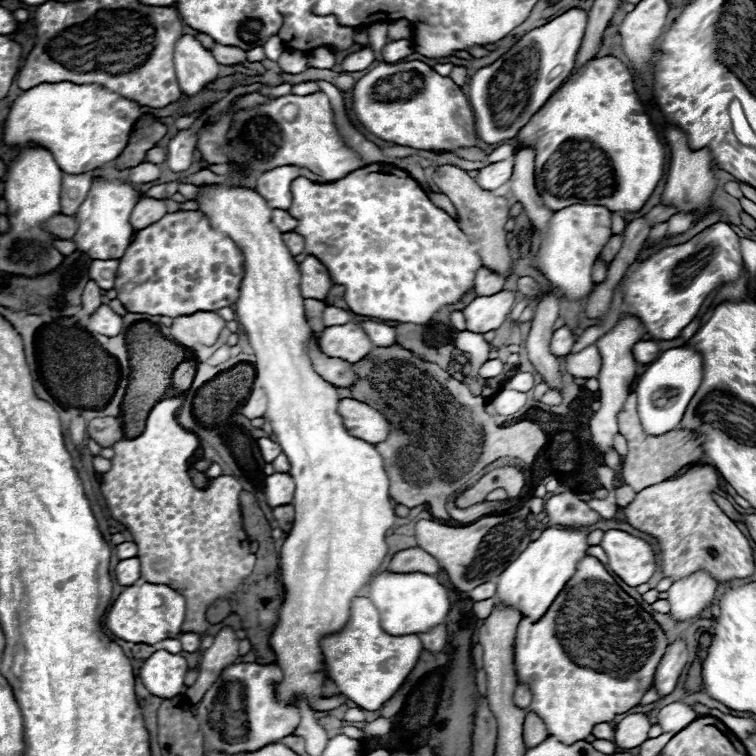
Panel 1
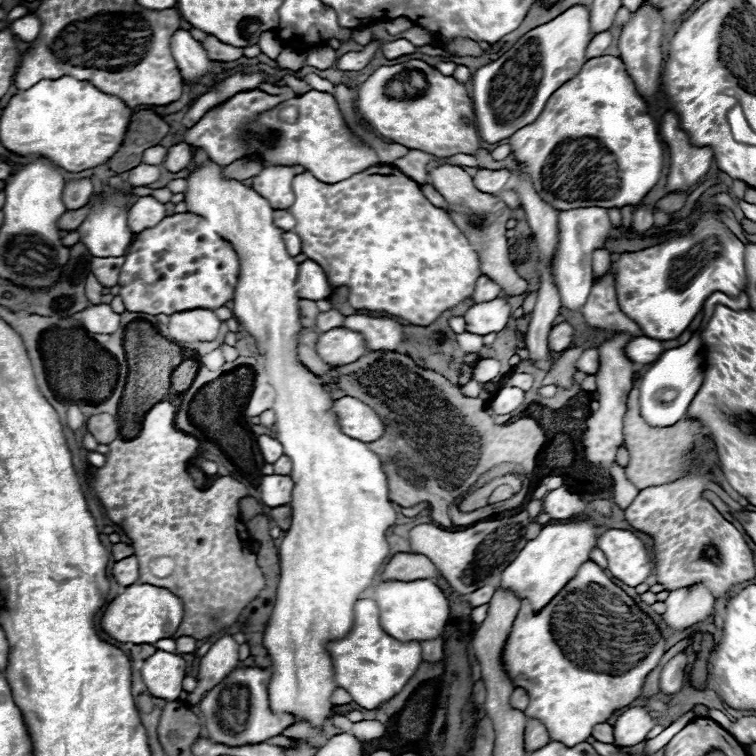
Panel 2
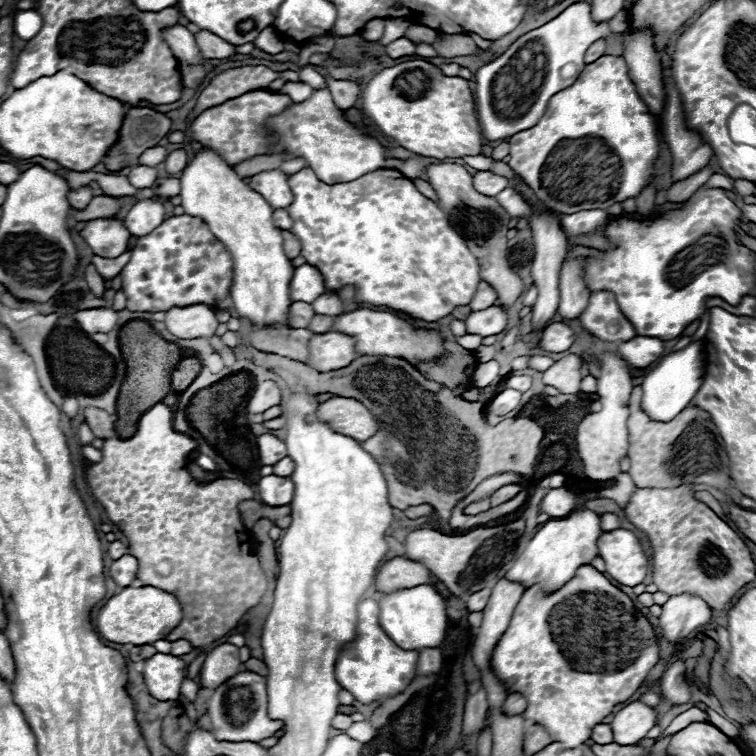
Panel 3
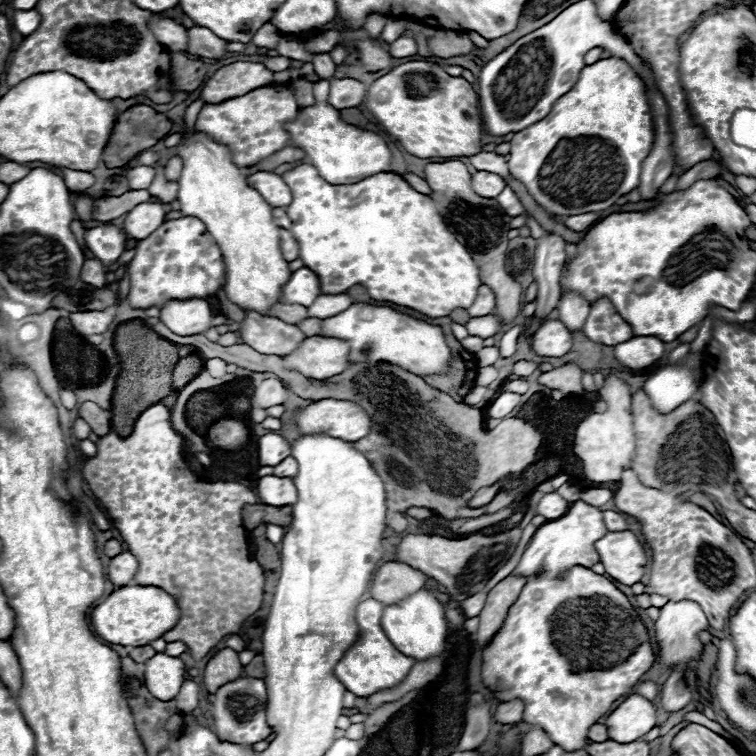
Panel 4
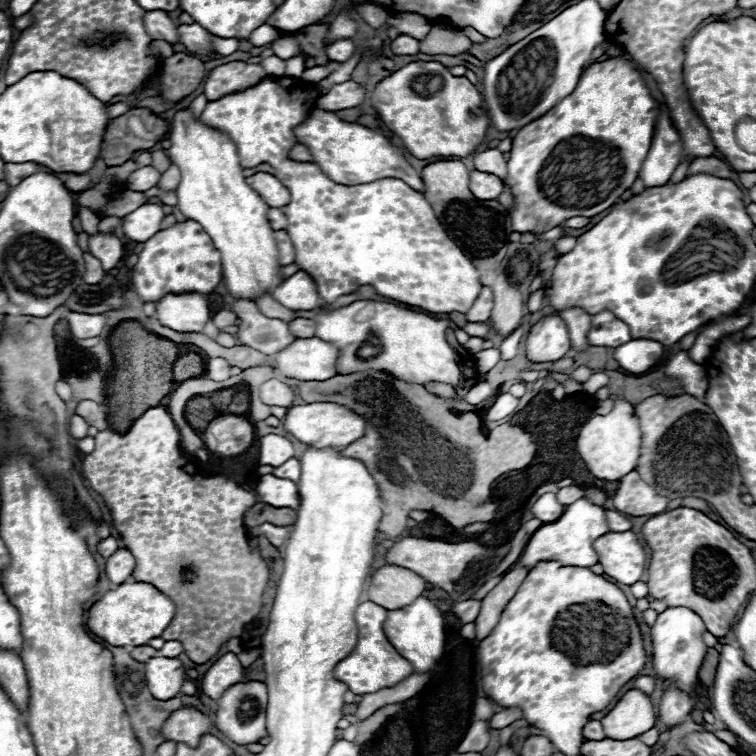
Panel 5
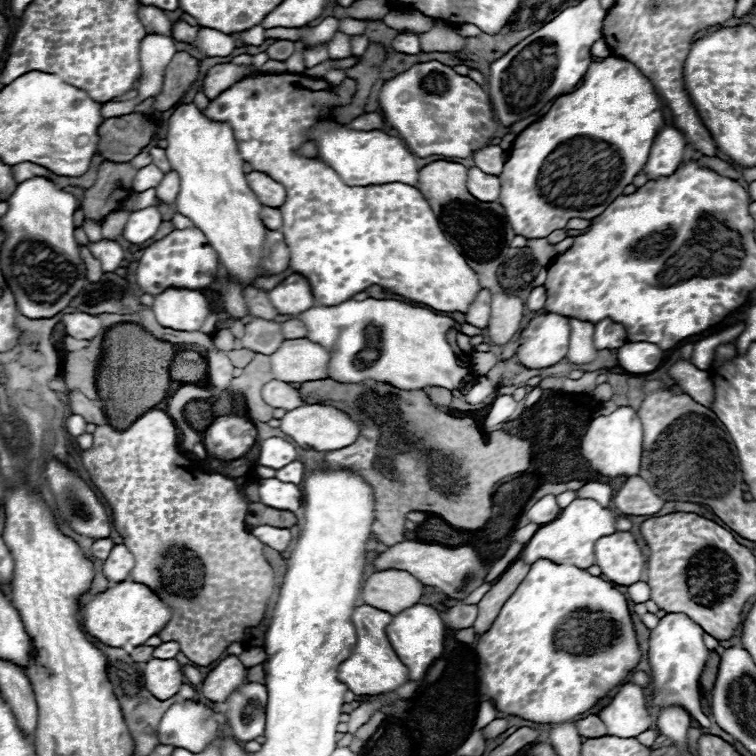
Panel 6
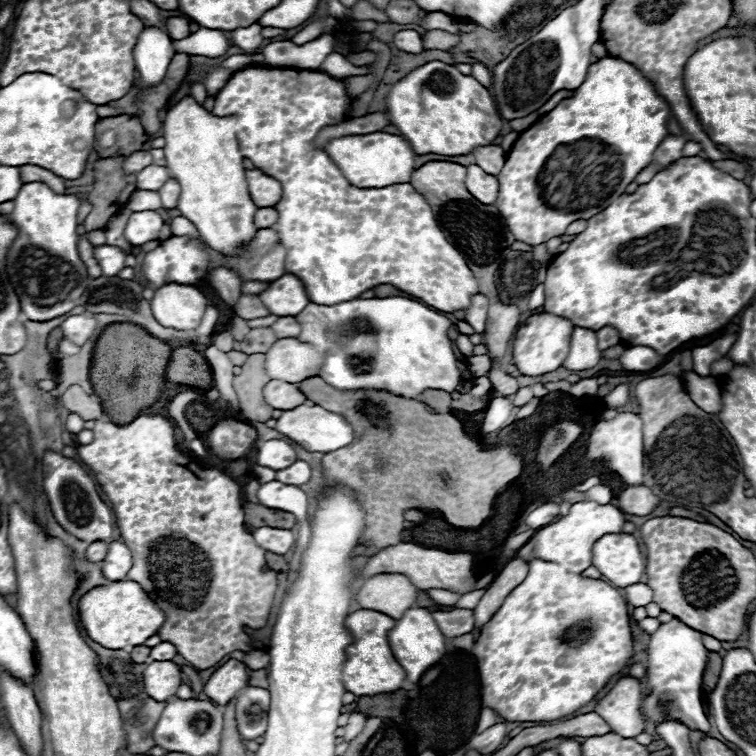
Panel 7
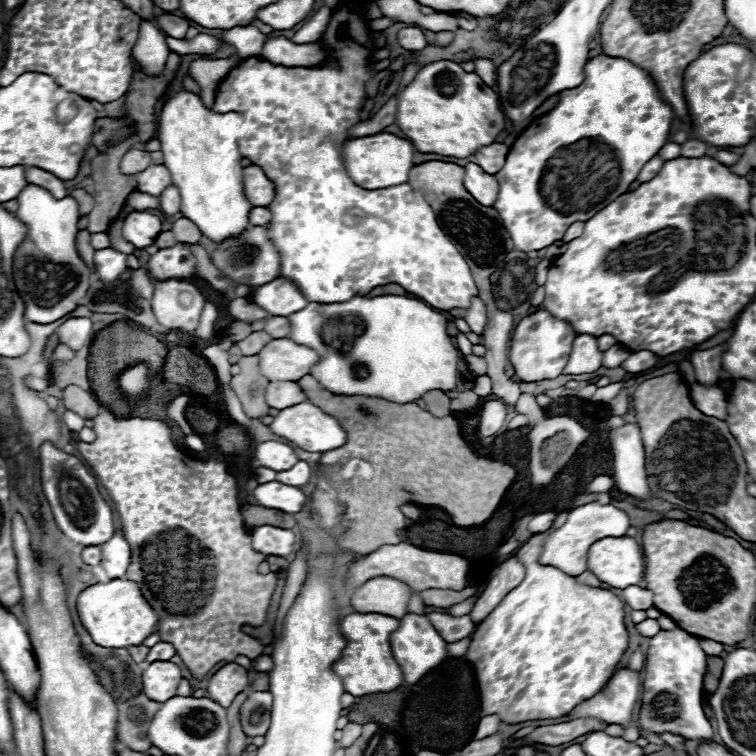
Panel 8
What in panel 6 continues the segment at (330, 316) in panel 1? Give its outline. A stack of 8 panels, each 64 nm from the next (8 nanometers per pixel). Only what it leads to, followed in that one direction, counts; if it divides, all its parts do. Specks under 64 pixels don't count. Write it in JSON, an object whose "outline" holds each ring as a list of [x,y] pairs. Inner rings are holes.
{"outline":[[[298,318],[282,322],[282,332],[286,332],[286,338],[290,338],[290,340],[292,338],[306,338],[306,334],[308,334],[304,322],[298,320]]]}

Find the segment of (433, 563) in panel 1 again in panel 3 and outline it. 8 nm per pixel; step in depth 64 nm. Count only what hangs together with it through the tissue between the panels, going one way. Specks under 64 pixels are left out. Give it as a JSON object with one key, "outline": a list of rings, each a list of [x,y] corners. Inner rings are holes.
{"outline":[[[396,556],[388,560],[376,574],[376,590],[392,592],[394,588],[412,588],[414,584],[426,584],[434,574],[416,560]]]}

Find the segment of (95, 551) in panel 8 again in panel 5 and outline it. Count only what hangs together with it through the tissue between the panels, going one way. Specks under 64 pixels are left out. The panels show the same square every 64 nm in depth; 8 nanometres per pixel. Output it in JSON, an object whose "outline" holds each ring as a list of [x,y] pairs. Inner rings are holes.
{"outline":[[[106,538],[106,540],[102,540],[98,546],[96,546],[96,550],[98,550],[98,554],[102,554],[104,558],[108,558],[108,556],[112,556],[116,550],[118,550],[120,546],[118,546],[118,540],[116,538]]]}

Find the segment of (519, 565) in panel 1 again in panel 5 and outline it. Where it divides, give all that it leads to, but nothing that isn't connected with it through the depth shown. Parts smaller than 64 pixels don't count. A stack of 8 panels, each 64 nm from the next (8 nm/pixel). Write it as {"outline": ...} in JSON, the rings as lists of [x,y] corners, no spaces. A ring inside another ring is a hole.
{"outline":[[[584,498],[572,502],[570,506],[564,508],[564,514],[550,524],[542,524],[530,538],[530,542],[526,544],[522,556],[520,556],[520,564],[528,570],[532,570],[538,562],[542,560],[556,560],[562,566],[582,566],[582,568],[590,568],[598,562],[598,556],[592,548],[594,540],[604,536],[608,530],[606,524],[606,510],[600,506],[594,506],[590,502],[586,502]]]}

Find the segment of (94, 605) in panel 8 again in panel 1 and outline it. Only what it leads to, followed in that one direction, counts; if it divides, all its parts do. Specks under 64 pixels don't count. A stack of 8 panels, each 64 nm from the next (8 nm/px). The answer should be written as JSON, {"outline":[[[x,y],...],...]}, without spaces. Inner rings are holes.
{"outline":[[[134,584],[128,586],[106,614],[106,628],[120,640],[156,644],[166,638],[176,638],[182,632],[182,622],[186,614],[186,600],[182,594],[166,584]]]}

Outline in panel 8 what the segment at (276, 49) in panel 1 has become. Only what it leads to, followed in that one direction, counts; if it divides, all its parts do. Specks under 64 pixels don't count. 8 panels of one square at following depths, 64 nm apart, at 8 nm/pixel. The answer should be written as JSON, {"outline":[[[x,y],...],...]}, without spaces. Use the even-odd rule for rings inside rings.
{"outline":[[[236,26],[222,34],[222,40],[232,44],[242,58],[260,56],[260,50],[266,42],[266,36],[256,26]]]}

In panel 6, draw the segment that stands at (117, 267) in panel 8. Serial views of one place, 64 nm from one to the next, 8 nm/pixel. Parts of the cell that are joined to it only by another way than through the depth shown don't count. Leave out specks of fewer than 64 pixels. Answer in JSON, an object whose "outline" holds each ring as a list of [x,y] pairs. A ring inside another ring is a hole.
{"outline":[[[98,240],[98,242],[90,242],[90,252],[94,254],[94,258],[100,260],[102,270],[104,272],[114,272],[116,268],[122,266],[124,260],[124,250],[116,240]]]}

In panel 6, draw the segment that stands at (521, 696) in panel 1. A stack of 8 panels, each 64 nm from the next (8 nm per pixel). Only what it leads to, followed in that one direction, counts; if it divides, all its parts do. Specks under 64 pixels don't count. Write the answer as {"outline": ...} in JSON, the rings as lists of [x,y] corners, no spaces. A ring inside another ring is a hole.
{"outline":[[[496,718],[482,732],[484,732],[484,738],[490,740],[490,738],[496,738],[498,734],[502,734],[506,728],[508,728],[508,718]]]}

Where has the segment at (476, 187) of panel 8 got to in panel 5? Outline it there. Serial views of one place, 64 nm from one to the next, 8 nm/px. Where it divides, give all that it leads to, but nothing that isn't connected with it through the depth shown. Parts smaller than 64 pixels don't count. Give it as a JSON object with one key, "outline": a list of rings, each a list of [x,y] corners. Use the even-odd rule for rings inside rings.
{"outline":[[[474,170],[470,174],[470,190],[480,200],[496,200],[502,194],[502,188],[504,188],[504,182],[494,174],[480,172],[480,170]]]}

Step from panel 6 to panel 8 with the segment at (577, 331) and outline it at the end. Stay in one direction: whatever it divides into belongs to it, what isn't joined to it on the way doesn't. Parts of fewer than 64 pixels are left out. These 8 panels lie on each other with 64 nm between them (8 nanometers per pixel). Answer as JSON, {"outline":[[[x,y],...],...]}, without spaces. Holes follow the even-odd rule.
{"outline":[[[576,334],[572,342],[572,354],[564,368],[564,374],[596,372],[600,366],[602,366],[602,352],[598,350],[596,336]]]}

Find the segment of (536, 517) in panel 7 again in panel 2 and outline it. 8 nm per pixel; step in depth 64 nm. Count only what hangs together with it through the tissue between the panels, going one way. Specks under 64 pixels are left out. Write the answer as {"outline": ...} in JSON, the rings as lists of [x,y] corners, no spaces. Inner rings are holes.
{"outline":[[[566,486],[556,488],[546,494],[542,510],[552,520],[572,520],[572,518],[586,518],[586,500],[582,500],[578,494],[572,494]]]}

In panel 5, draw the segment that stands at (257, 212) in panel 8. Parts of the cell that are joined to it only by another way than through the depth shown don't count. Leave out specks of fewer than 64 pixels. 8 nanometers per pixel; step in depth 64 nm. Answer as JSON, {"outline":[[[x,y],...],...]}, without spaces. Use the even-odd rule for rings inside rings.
{"outline":[[[270,208],[268,216],[270,216],[270,224],[274,230],[286,230],[288,228],[288,220],[280,208]]]}

